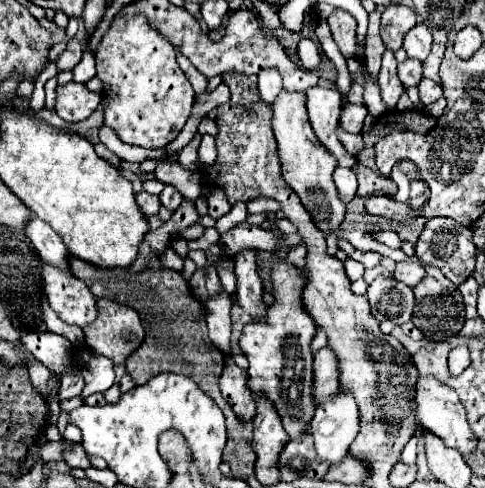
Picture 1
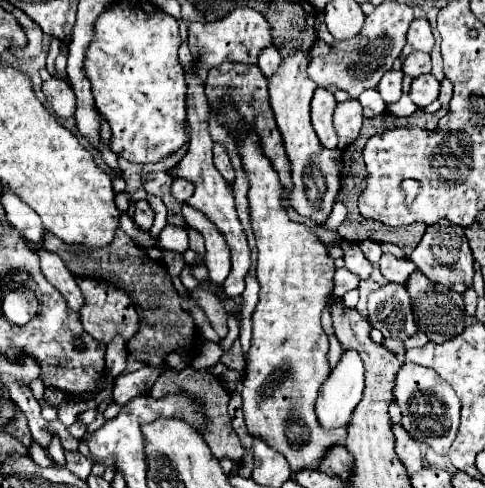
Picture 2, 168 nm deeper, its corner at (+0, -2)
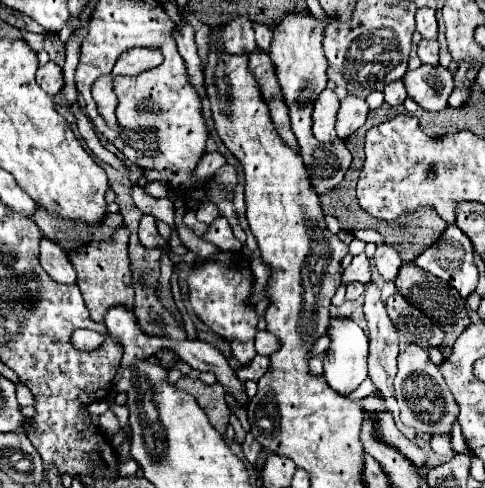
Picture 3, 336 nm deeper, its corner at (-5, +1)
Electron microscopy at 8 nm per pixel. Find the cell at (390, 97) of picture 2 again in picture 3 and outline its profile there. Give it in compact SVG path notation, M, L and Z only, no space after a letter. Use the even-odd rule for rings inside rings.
M395 80L395 82L387 84L387 88L383 90L383 94L385 94L385 102L391 104L391 106L399 106L399 104L403 104L405 98L407 98L407 92L405 92L401 80Z

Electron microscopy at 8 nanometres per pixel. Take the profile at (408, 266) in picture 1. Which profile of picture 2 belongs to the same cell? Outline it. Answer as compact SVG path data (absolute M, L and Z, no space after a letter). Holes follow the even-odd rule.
M384 253L380 259L380 271L386 277L386 281L406 283L408 277L416 271L416 265L410 263L410 259L398 259L394 255Z

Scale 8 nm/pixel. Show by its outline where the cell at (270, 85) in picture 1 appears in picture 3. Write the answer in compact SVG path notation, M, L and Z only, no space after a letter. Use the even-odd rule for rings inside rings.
M253 24L253 30L255 30L255 42L257 42L257 46L259 46L261 50L269 52L271 36L273 36L271 28L269 28L269 26L265 26L265 24Z

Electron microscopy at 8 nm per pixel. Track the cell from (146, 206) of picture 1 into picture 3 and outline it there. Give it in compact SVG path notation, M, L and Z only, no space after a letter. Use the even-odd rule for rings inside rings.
M143 216L139 224L139 242L145 248L165 248L165 238L157 232L155 218L153 216Z

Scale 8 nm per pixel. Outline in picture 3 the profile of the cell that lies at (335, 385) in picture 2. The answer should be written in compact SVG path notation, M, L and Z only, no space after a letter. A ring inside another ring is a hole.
M331 316L329 326L327 326L327 336L329 336L329 348L323 358L323 376L327 384L339 392L347 394L353 392L365 378L367 378L367 348L369 340L365 332L351 320L351 318L341 318L341 316Z

